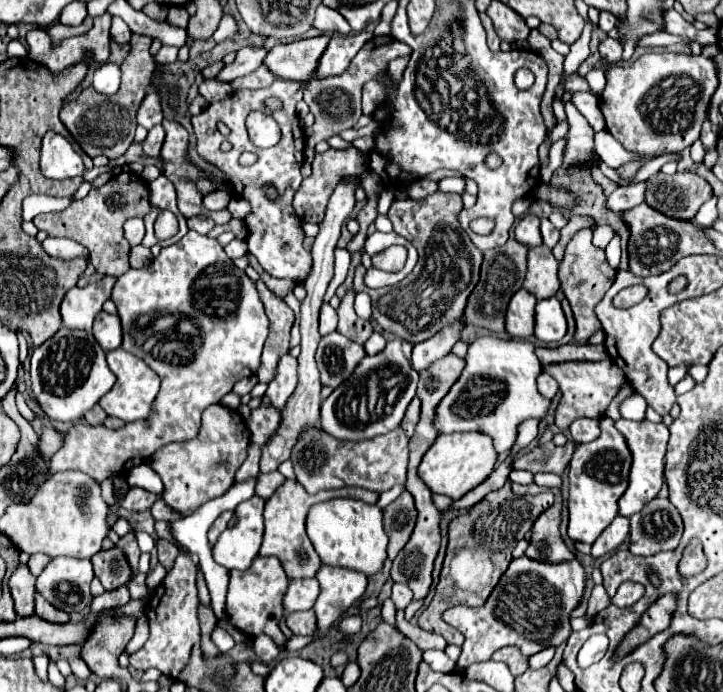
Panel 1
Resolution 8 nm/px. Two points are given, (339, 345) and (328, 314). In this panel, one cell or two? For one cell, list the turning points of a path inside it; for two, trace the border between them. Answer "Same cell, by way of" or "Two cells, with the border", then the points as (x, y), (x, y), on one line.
Two cells, with the border (322, 336), (330, 335), (331, 333), (334, 333), (337, 330)

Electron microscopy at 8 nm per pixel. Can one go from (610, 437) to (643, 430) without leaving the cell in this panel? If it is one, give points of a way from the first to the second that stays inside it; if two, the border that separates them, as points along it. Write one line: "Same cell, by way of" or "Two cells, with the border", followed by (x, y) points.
Two cells, with the border (615, 421), (617, 429), (625, 436), (633, 454), (629, 484), (624, 495), (619, 499), (618, 514)

